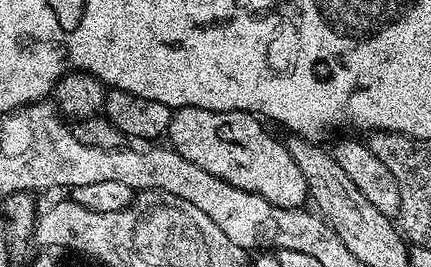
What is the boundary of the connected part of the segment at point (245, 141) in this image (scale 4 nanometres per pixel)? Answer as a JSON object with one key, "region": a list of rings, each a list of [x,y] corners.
{"region":[[[182,106],[173,109],[166,138],[171,149],[176,150],[186,160],[198,164],[198,168],[206,168],[210,176],[218,176],[218,180],[226,180],[226,184],[234,184],[234,188],[254,192],[270,200],[270,204],[278,204],[282,208],[303,207],[309,201],[306,176],[302,176],[302,168],[294,164],[294,156],[290,156],[287,145],[283,141],[279,142],[270,131],[264,130],[263,125],[265,123],[255,114],[214,112],[206,108]]]}

